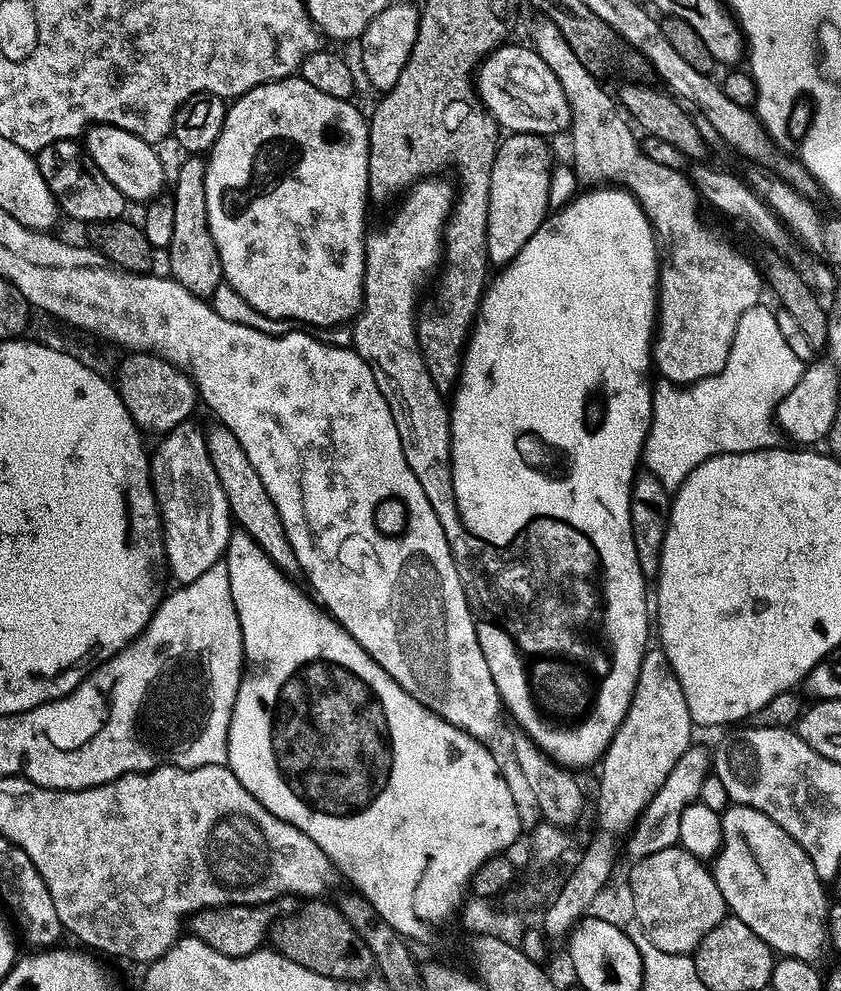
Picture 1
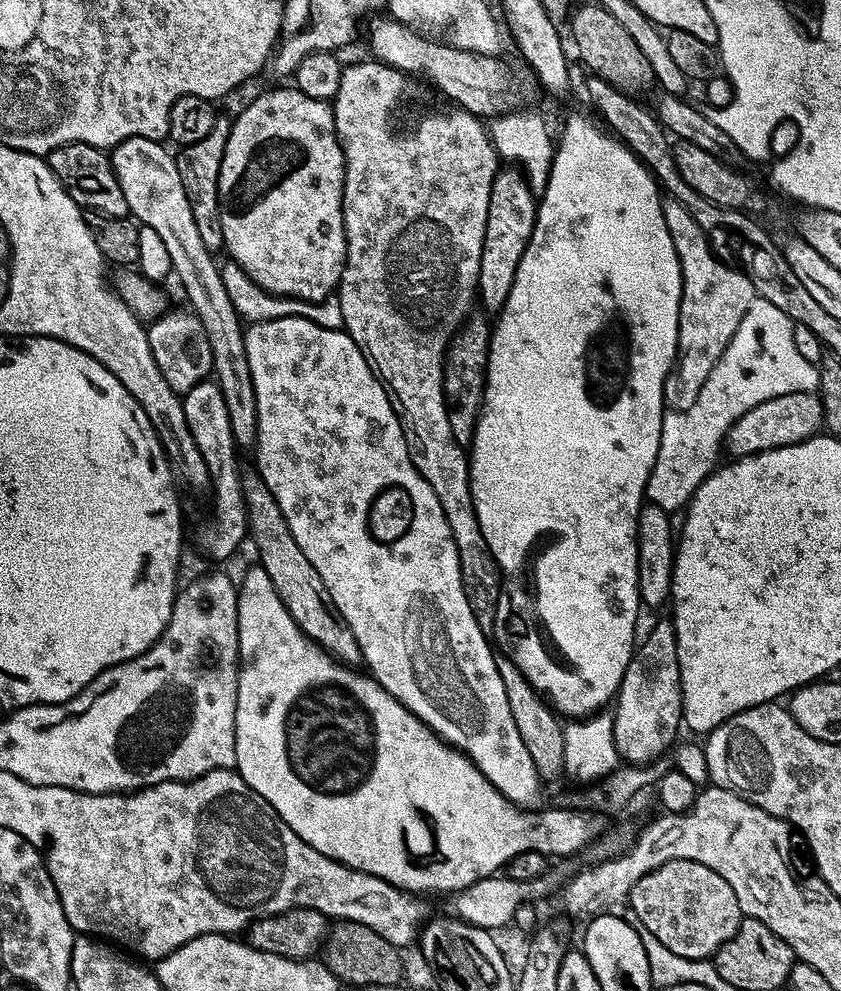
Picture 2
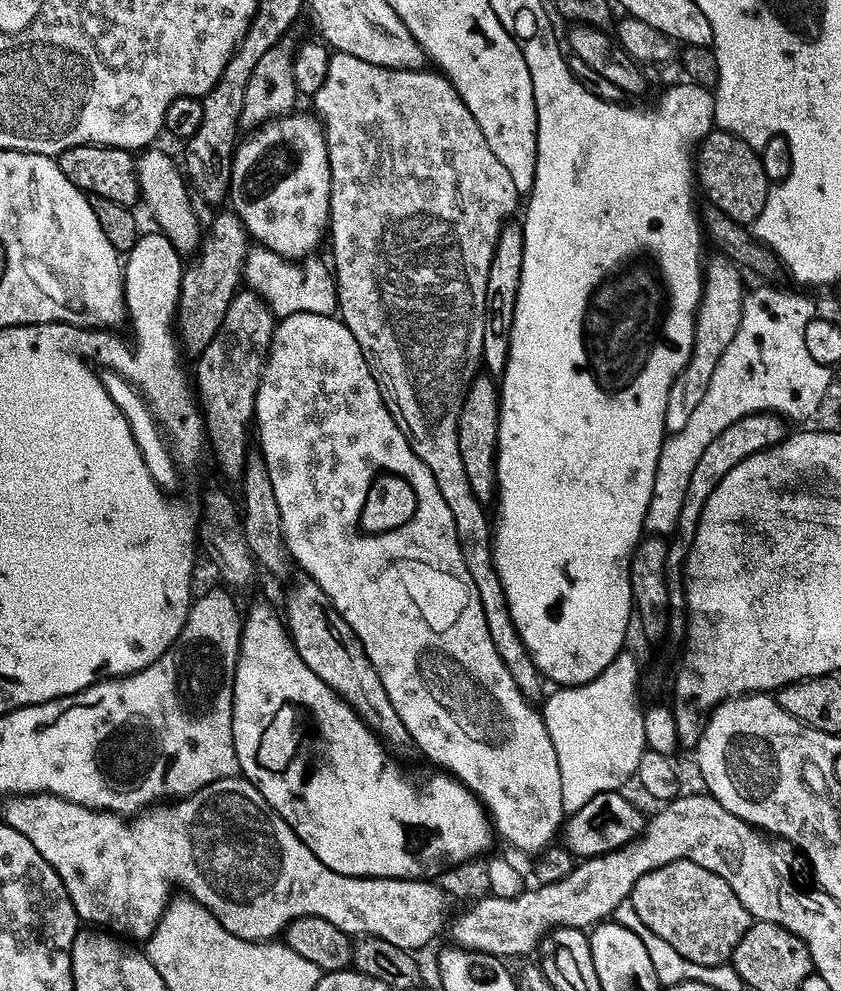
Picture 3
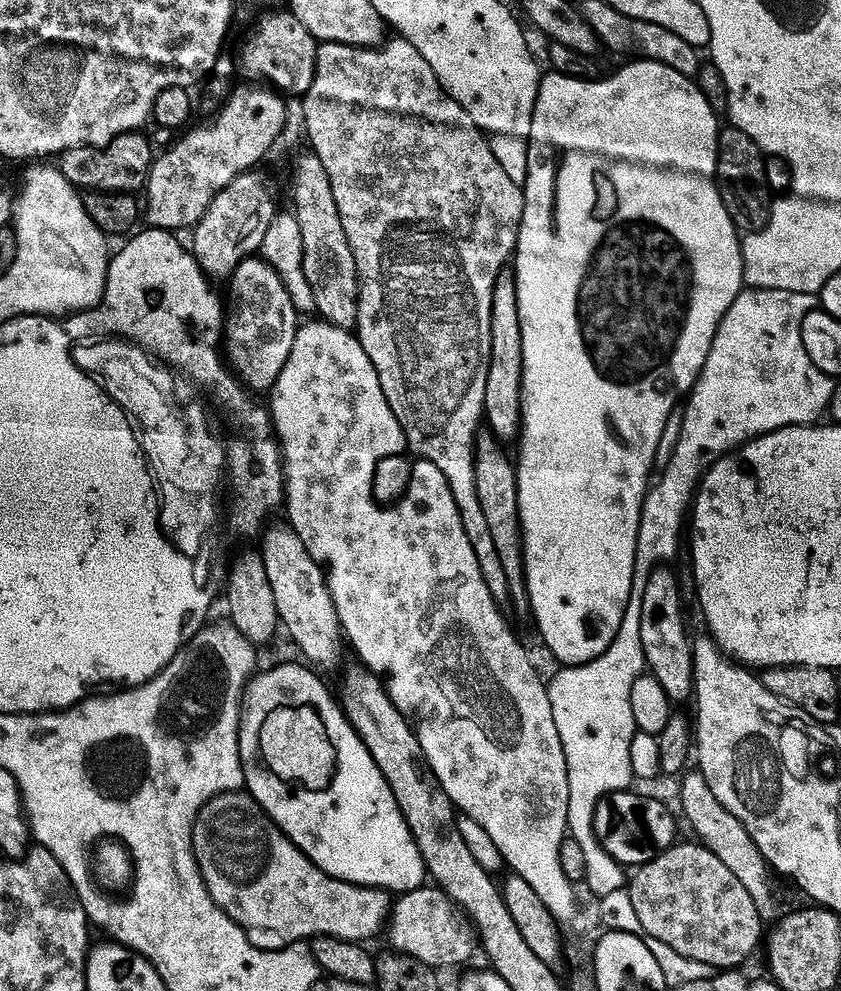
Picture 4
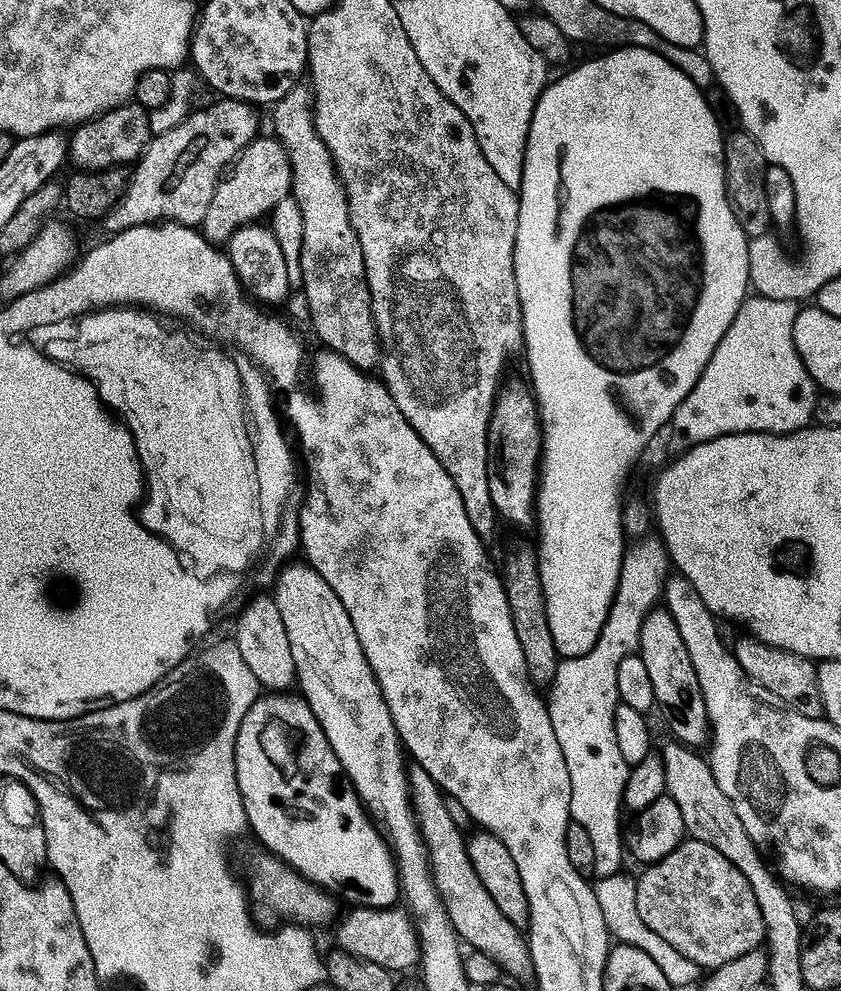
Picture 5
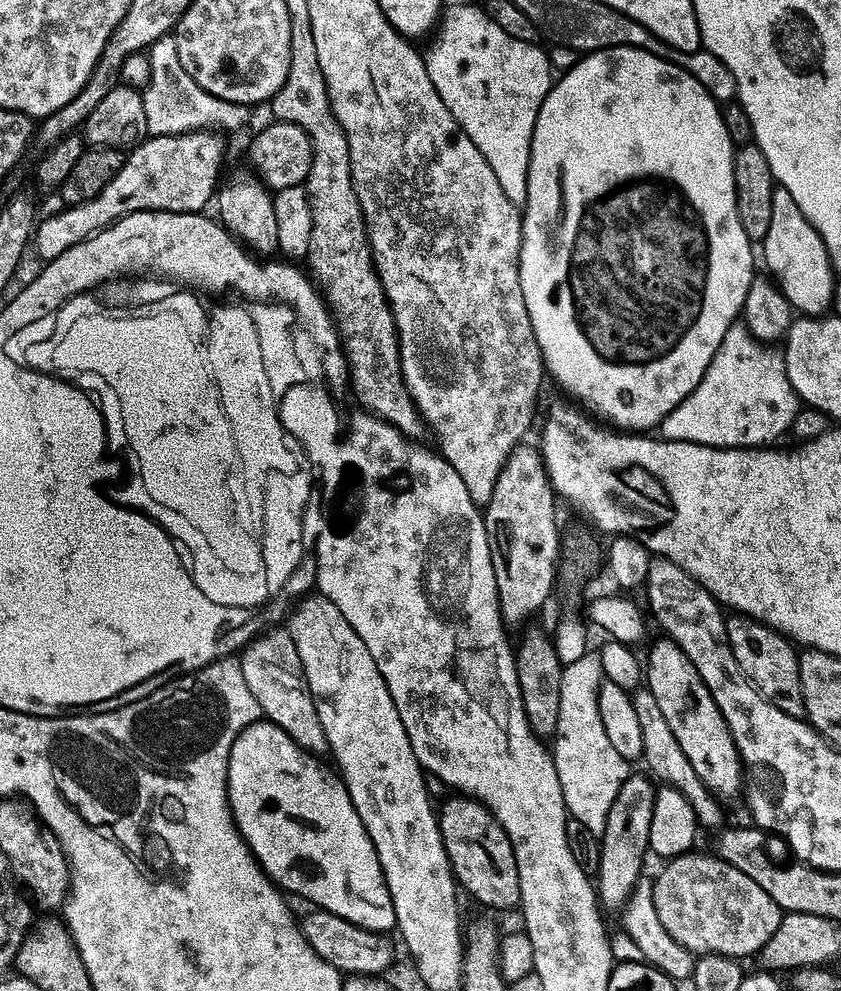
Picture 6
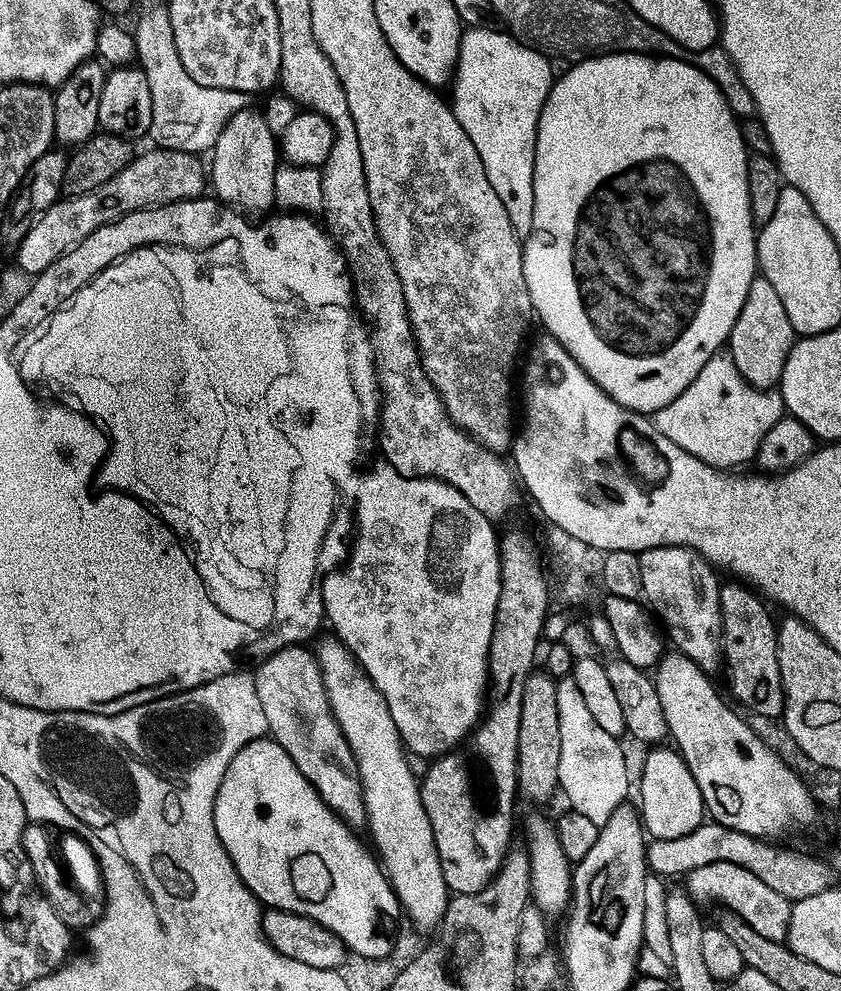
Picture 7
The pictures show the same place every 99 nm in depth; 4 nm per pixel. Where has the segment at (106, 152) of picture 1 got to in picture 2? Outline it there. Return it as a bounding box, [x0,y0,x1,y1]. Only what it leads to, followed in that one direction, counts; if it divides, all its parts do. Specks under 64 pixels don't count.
[111,136,257,450]

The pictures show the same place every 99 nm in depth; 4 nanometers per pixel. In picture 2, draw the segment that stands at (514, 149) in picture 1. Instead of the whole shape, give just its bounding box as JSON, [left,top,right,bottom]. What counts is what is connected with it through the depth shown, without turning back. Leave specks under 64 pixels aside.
[478,166,538,314]

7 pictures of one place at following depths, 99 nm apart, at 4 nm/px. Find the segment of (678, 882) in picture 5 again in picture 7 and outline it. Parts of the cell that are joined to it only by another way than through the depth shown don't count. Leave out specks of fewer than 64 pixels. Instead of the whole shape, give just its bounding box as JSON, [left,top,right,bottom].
[686,862,792,941]

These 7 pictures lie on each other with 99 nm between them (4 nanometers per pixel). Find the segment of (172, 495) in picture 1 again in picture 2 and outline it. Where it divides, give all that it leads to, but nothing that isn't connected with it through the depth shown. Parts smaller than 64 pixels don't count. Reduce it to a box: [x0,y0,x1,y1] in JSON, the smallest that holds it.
[182,378,248,562]

